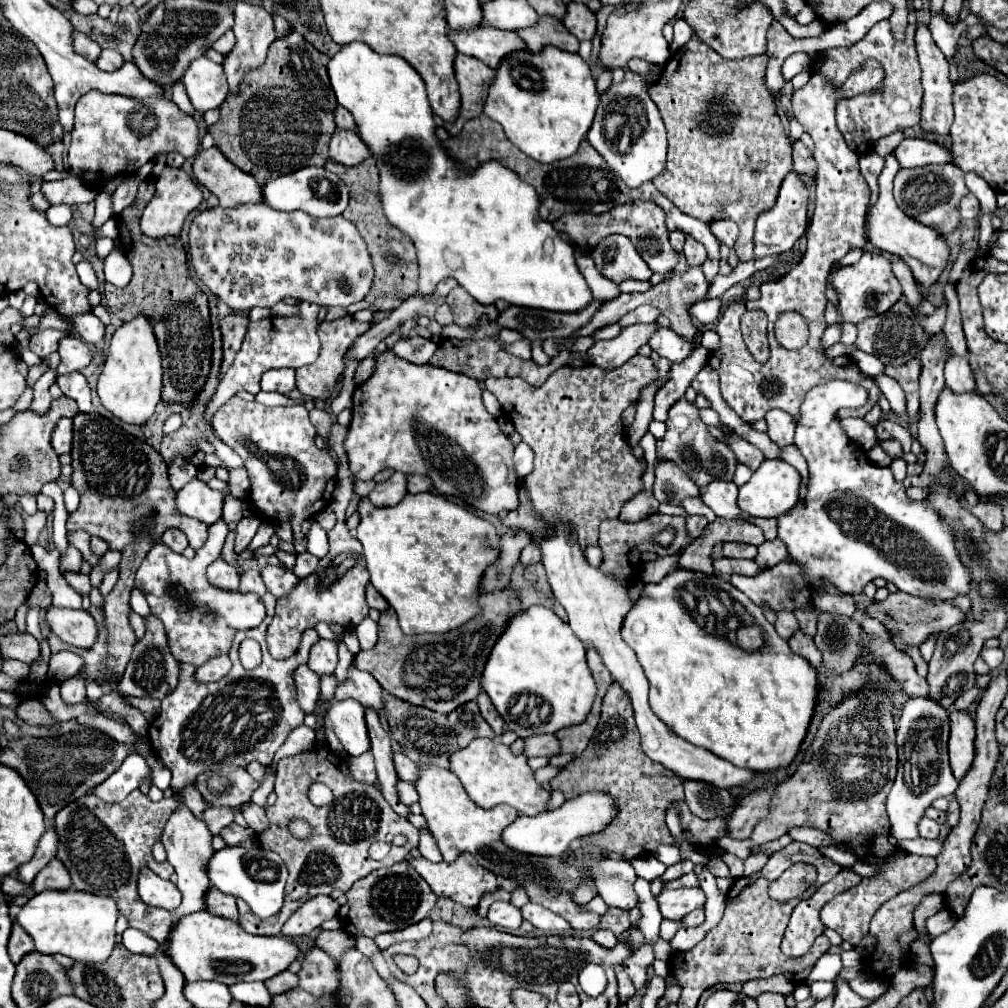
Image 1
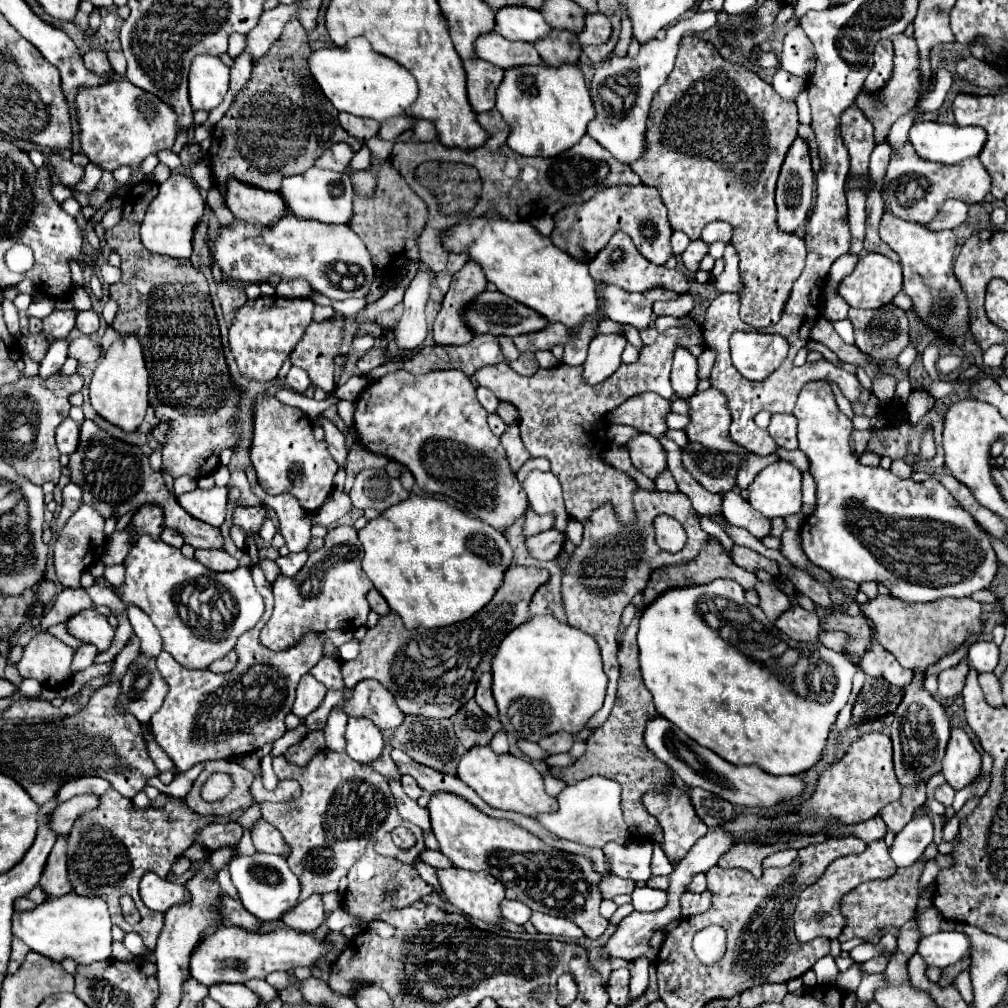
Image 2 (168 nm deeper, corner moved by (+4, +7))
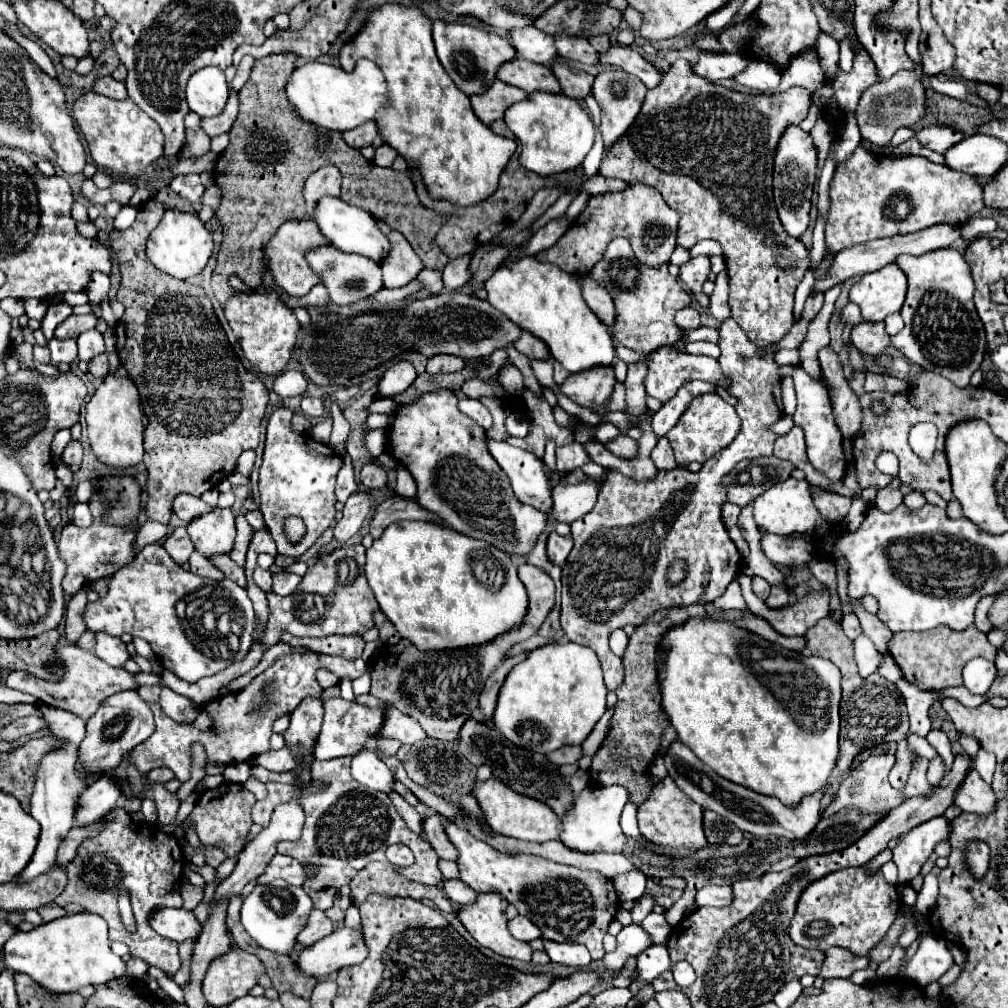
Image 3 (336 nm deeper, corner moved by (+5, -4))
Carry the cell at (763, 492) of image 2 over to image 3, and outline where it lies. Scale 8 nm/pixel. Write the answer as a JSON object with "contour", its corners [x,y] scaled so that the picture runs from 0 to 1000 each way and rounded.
{"contour":[[[783,473],[777,479],[771,479],[769,483],[761,485],[757,491],[753,491],[747,499],[747,511],[749,519],[769,531],[787,531],[787,529],[803,529],[805,533],[816,533],[822,525],[824,519],[814,513],[811,507],[807,493],[805,493],[805,479],[803,477],[791,477]]]}

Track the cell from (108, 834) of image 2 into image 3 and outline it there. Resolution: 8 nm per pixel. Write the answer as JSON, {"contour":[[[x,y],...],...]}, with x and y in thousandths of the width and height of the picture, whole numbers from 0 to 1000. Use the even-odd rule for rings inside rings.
{"contour":[[[112,803],[106,813],[108,816],[104,818],[102,826],[94,832],[82,834],[76,842],[76,850],[70,854],[70,858],[66,858],[68,876],[64,884],[53,892],[53,896],[59,900],[64,900],[66,896],[78,896],[88,906],[100,908],[108,918],[110,934],[126,936],[132,949],[138,949],[148,957],[172,967],[180,959],[176,936],[156,928],[148,918],[148,910],[152,904],[162,900],[180,900],[178,874],[184,860],[180,840],[170,828],[160,826],[156,820],[146,816],[134,818],[122,803]],[[122,882],[128,882],[130,886],[130,898],[136,912],[134,926],[128,926],[118,912],[116,888]]]}

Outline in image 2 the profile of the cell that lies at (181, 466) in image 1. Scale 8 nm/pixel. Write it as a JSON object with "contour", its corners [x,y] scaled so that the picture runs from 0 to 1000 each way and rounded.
{"contour":[[[179,472],[179,474],[173,476],[173,490],[179,492],[183,488],[188,488],[188,486],[194,484],[194,480],[196,480],[196,476],[192,476],[188,472]]]}

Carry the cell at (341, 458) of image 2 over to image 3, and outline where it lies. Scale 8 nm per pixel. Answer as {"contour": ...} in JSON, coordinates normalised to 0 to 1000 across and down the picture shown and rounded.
{"contour":[[[340,451],[340,463],[334,471],[334,483],[332,483],[332,493],[336,499],[342,499],[350,489],[354,487],[354,479],[350,473],[350,461],[348,461],[348,453]]]}

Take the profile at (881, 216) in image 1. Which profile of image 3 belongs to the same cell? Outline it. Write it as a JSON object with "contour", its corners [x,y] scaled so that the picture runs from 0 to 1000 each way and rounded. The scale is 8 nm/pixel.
{"contour":[[[939,245],[912,255],[892,253],[888,261],[900,273],[902,289],[894,307],[898,324],[884,334],[884,342],[918,368],[932,370],[949,384],[959,384],[963,372],[973,364],[979,348],[977,324],[965,303],[967,283],[959,259],[951,249]]]}

